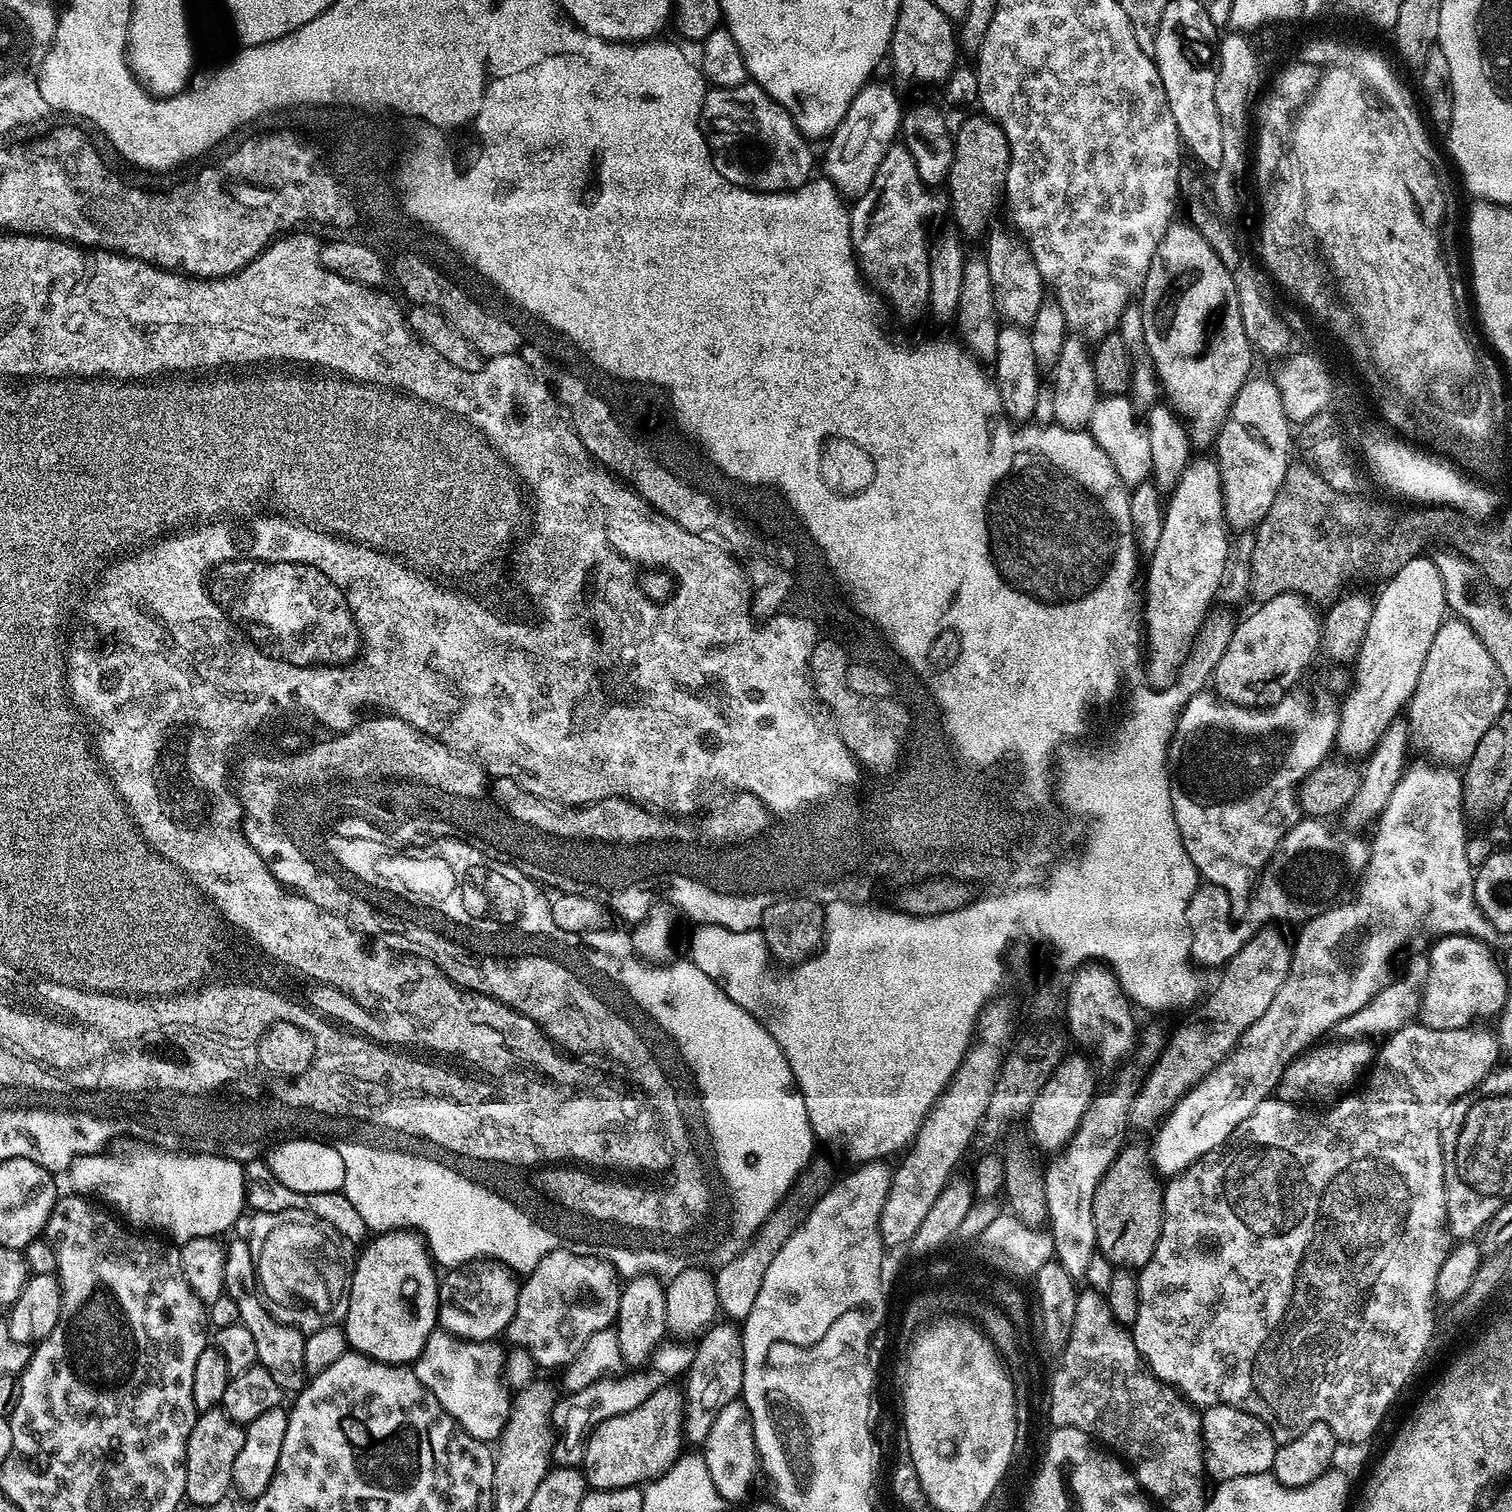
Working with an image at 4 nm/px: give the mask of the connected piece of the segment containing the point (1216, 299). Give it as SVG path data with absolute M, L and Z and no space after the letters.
M1188 222L1169 224L1142 289L1144 341L1152 355L1163 399L1168 399L1167 407L1180 417L1193 449L1211 449L1215 445L1216 435L1231 410L1238 390L1250 379L1251 372L1248 371L1252 368L1254 349L1251 342L1244 344L1246 332L1240 332L1243 322L1242 314L1236 316L1239 298L1238 294L1232 296L1235 287L1234 272L1223 264L1197 228Z

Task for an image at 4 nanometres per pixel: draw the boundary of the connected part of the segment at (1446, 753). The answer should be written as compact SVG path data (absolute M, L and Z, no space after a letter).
M1445 619L1438 634L1434 634L1434 642L1426 654L1418 686L1408 701L1406 721L1411 747L1416 747L1420 752L1428 752L1427 759L1437 765L1464 766L1474 754L1482 734L1490 729L1491 724L1509 707L1508 695L1510 689L1503 680L1502 670L1490 656L1490 651L1477 638L1474 630L1462 619Z

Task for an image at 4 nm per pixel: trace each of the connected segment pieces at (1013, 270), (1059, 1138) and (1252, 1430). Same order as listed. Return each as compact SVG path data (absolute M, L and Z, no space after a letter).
M1008 231L1009 233L994 232L987 237L989 240L988 253L986 253L988 273L992 279L991 295L998 305L998 312L1000 308L1001 313L999 312L999 315L1001 317L1004 315L1006 318L1004 320L1009 325L1031 325L1038 314L1039 307L1046 299L1044 279L1031 252L1028 251L1027 244L1020 239L1019 235L1013 234L1011 231Z
M1065 1055L1056 1069L1049 1074L1049 1080L1042 1086L1041 1092L1034 1099L1032 1111L1026 1116L1026 1123L1032 1127L1031 1139L1045 1153L1055 1153L1063 1149L1071 1139L1079 1122L1090 1106L1092 1099L1097 1095L1096 1072L1092 1064L1084 1056Z
M1229 1404L1205 1408L1202 1412L1202 1431L1208 1455L1206 1468L1211 1475L1213 1472L1217 1476L1217 1481L1271 1472L1278 1445L1264 1421L1254 1414Z

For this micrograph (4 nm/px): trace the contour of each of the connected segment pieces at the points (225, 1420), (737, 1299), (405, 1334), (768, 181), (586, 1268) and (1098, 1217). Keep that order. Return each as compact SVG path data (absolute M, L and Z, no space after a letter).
M223 1407L211 1408L196 1417L192 1437L186 1446L186 1490L184 1495L189 1505L216 1504L233 1491L232 1471L234 1458L242 1450L245 1425L236 1423L225 1414Z
M815 1161L802 1175L793 1187L792 1192L784 1203L772 1212L767 1222L759 1229L744 1251L735 1257L726 1266L719 1267L715 1273L717 1305L729 1315L729 1319L743 1321L753 1309L754 1300L761 1290L762 1280L765 1278L766 1269L773 1261L774 1254L785 1244L792 1234L792 1230L799 1225L803 1212L821 1195L825 1189L827 1166Z
M397 1230L379 1233L369 1239L362 1249L364 1253L360 1261L355 1261L352 1270L350 1306L342 1321L342 1327L350 1337L351 1351L360 1352L383 1364L411 1365L422 1354L428 1335L438 1328L440 1286L428 1245L415 1231Z
M745 82L733 88L709 87L702 102L700 122L703 123L703 131L708 133L708 149L712 151L716 168L723 171L728 179L736 180L739 188L756 184L753 189L756 192L787 192L808 183L813 175L809 141L794 130L788 111L773 102L755 82Z
M565 1248L546 1254L534 1266L534 1270L523 1277L518 1294L518 1306L510 1325L512 1344L527 1348L541 1369L563 1369L590 1342L594 1334L603 1328L612 1328L617 1323L622 1280L607 1260L598 1256L579 1256Z
M1132 1144L1129 1148L1120 1148L1094 1190L1093 1216L1094 1230L1097 1231L1096 1247L1114 1266L1139 1270L1152 1261L1164 1225L1164 1189L1147 1147L1144 1149L1140 1144Z

